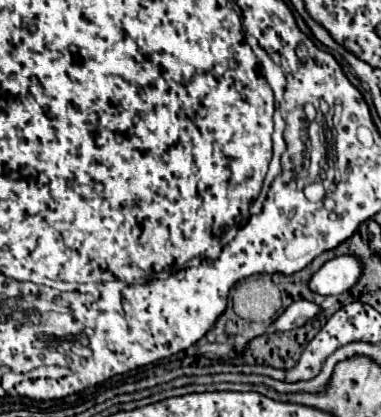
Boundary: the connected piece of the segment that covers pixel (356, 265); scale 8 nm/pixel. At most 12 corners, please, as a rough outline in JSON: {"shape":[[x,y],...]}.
{"shape":[[354,256],[328,260],[308,280],[314,294],[338,296],[362,274]]}

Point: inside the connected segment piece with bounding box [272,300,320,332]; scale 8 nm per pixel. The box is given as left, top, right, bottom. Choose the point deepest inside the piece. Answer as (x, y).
(297, 314)

